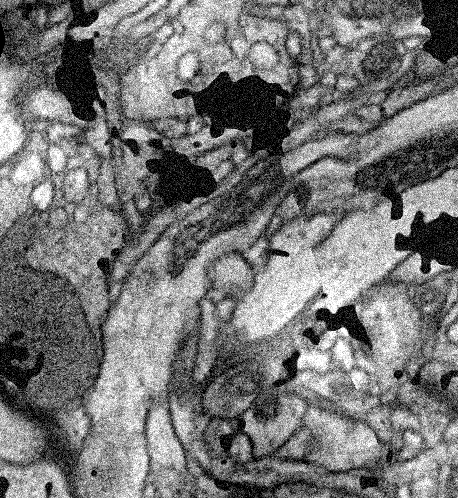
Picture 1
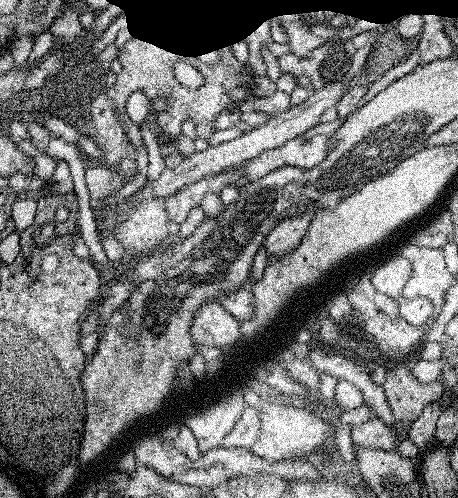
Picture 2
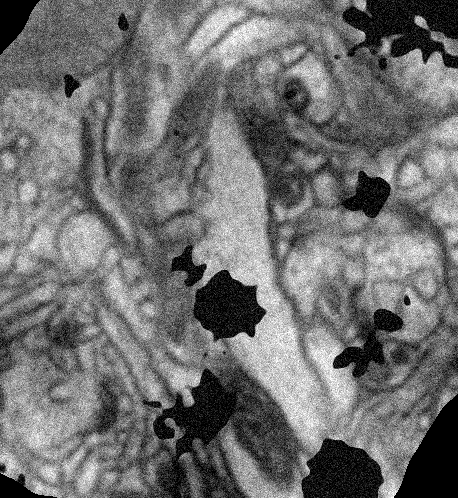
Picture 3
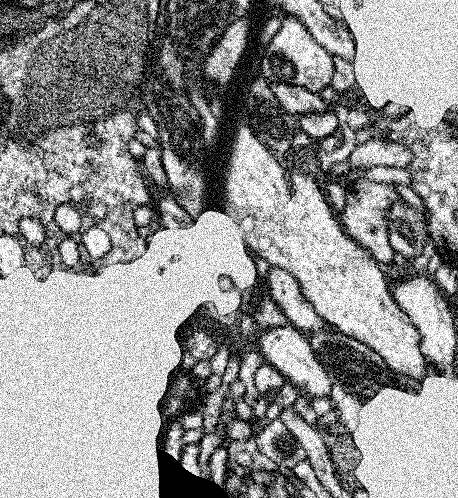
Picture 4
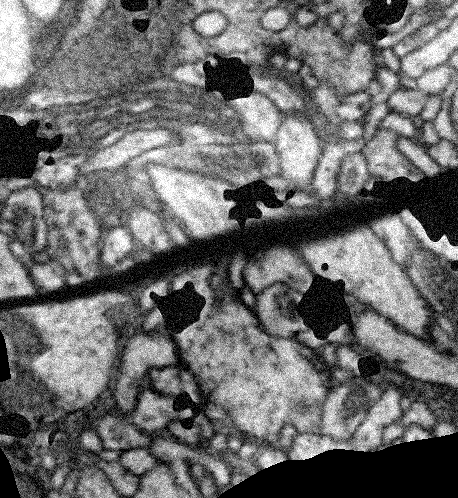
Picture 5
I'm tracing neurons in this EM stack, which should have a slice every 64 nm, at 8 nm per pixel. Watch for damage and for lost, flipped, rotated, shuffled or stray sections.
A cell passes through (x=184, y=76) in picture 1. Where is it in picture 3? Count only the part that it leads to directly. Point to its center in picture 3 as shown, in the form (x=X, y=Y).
(x=28, y=339)

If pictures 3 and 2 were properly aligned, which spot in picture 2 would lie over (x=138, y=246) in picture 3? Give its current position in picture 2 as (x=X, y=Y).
(x=194, y=251)

